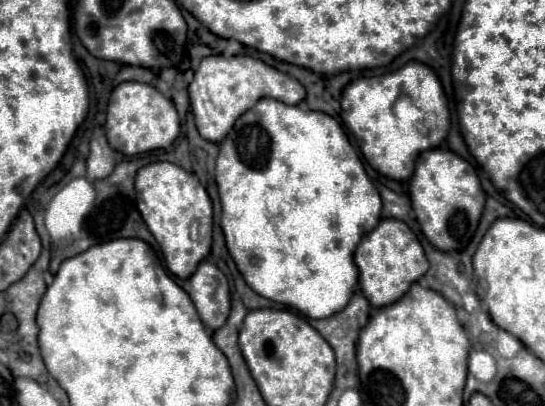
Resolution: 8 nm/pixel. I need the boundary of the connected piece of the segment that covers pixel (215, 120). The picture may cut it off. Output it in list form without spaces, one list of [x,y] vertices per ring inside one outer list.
[[[248,55],[204,57],[198,71],[194,73],[192,83],[188,85],[188,93],[198,133],[212,143],[220,143],[232,129],[234,121],[242,113],[252,109],[254,103],[262,97],[272,97],[286,105],[298,105],[306,97],[304,87],[294,77],[280,73],[278,69],[266,65],[264,61]]]

